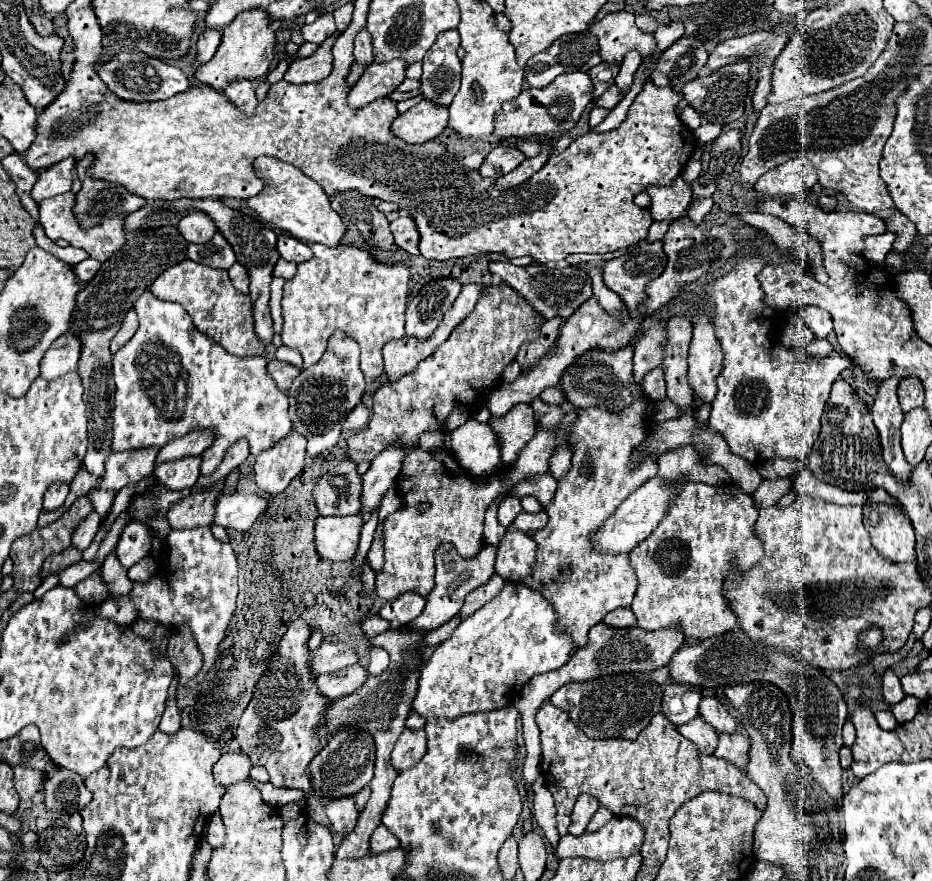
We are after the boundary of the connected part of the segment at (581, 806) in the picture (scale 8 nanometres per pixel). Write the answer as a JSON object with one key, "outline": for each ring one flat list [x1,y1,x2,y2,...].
{"outline":[[578,796,572,812,572,824,570,824,570,834,572,836,582,836,586,832,586,826,594,812,600,808,598,800,594,796]]}

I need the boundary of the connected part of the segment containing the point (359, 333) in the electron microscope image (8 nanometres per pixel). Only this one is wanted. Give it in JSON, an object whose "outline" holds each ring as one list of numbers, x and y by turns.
{"outline":[[312,244,312,252,314,256,302,264,298,264,298,272,294,278,286,280,284,284,284,298,282,298,282,314,284,314,284,330,282,330,282,340,284,340,284,346,288,348,294,348,302,354,304,358,304,368,310,368,312,364,316,364,322,354,324,354,324,348,326,348,326,342,328,338,336,332,336,330,342,330,344,334,348,334,350,338,354,338,360,346,360,368,362,372,366,374,366,378,378,378,382,372,384,372,384,364,382,364,382,346,394,338,402,338,404,336,404,308,406,308,406,302,408,302,408,280,410,280,410,272,404,264,396,264,396,266,388,266,388,264,380,264,380,262,374,262,370,252,366,250,360,250,356,246,346,246,346,244,340,244,338,248,326,248,324,244]]}

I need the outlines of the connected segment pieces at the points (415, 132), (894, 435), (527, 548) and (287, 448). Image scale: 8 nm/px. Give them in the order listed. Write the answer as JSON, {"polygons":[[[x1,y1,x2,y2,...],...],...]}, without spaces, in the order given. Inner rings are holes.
{"polygons":[[[422,100,394,120,392,132,396,132,398,138,410,144,422,144,426,140,436,138,446,126,448,126,448,106]],[[898,376,880,382,872,404,872,420,880,434,884,462,898,480,908,480,912,466,906,462,900,448,900,426,904,420,904,412,896,396,898,382,900,382]],[[510,524,496,548,496,574,508,582,516,582,528,576,534,564,536,548,538,546,534,544,534,540,530,540,528,536,524,536,524,532]],[[292,430,274,448,256,456,254,478,262,492,276,496,302,472,306,458,306,438]]]}

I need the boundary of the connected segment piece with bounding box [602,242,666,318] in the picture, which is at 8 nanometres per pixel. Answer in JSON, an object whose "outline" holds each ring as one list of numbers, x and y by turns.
{"outline":[[642,242,642,244,634,246,630,252,622,254,620,258,608,260,602,268,604,268,606,286,621,297,629,309,630,317,634,318,638,316,638,307,646,298,644,286,664,272,666,254,662,250,662,242,652,242,652,244,650,242]]}

